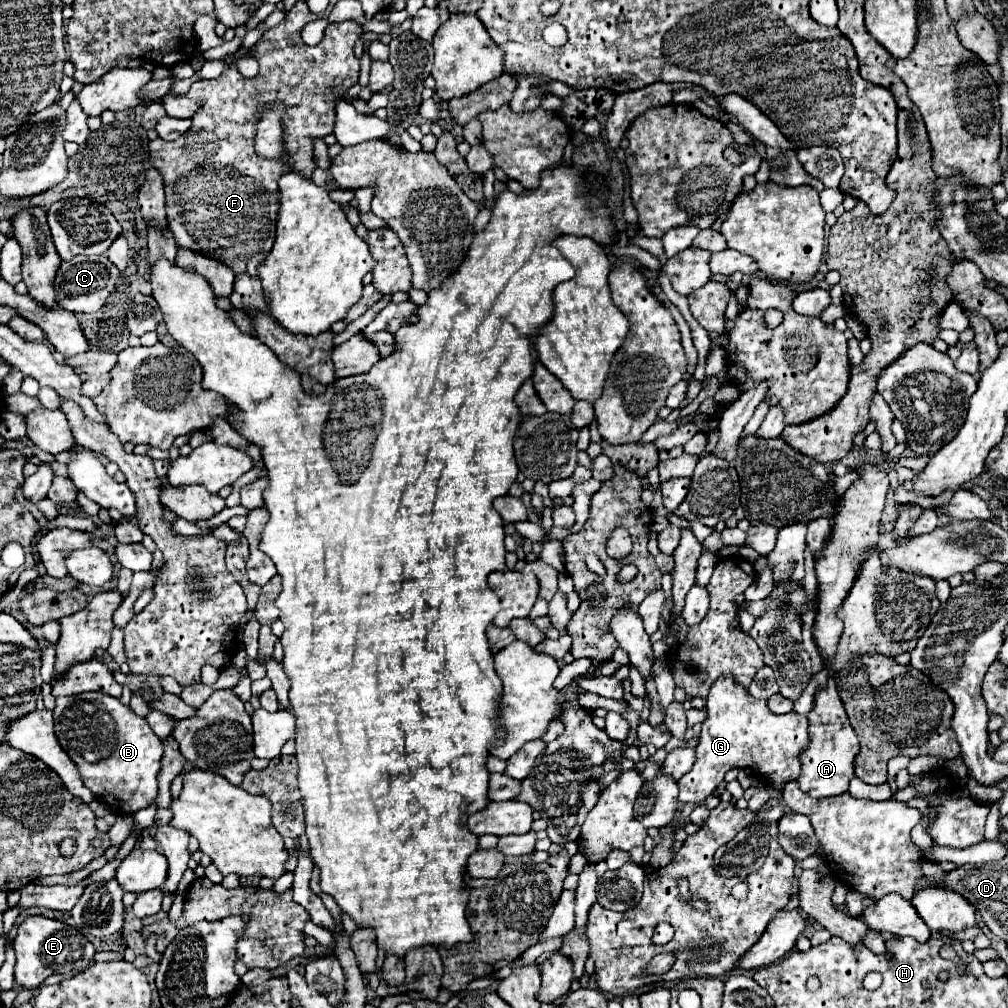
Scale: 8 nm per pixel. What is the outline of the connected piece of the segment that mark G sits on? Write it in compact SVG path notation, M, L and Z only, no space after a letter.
M718 678L718 682L714 682L714 686L710 688L708 698L706 698L706 712L708 712L708 718L702 722L700 742L696 746L694 768L678 780L680 802L702 804L724 780L724 774L734 766L754 768L754 770L758 768L764 774L764 778L768 778L768 782L774 786L780 786L786 780L796 780L800 776L800 754L808 746L806 742L810 742L806 716L800 716L796 712L788 712L788 714L780 714L780 716L772 714L766 706L766 700L748 696L748 692L742 690L738 684L734 684L732 678Z

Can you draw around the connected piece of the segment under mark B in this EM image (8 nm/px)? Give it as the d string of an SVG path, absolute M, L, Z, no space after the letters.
M102 692L60 696L52 712L60 746L74 760L82 782L100 802L122 814L134 814L156 800L156 776L164 748L142 716L136 716L130 706Z

